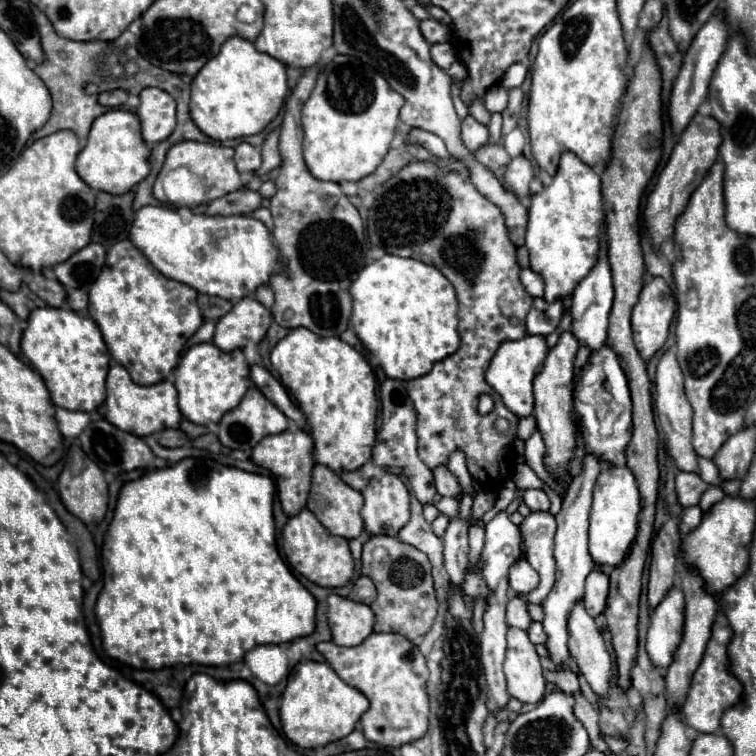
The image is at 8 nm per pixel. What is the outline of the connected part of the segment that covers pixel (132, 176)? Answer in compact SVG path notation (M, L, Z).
M129 110L101 114L89 132L87 146L77 156L77 174L93 188L109 194L125 194L149 174L149 146L141 138L139 118Z

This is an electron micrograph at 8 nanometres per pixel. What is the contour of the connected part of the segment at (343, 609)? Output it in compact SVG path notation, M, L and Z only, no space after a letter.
M331 594L327 620L335 644L357 646L373 632L375 614L367 604L359 604L349 598Z

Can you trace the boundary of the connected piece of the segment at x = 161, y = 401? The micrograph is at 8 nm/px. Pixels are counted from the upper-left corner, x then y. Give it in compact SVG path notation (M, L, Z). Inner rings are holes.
M113 364L107 374L107 420L117 426L123 432L131 432L135 436L149 436L167 428L177 428L181 422L181 412L177 406L177 390L169 380L151 384L151 386L139 386L131 380L129 372Z

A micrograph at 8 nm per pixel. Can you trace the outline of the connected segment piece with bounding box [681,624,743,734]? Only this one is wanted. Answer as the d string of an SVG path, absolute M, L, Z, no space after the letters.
M719 624L713 626L705 656L703 656L697 672L693 674L693 684L691 684L689 696L687 696L685 704L681 706L681 714L685 718L685 724L695 728L697 732L703 732L703 734L719 732L723 712L729 710L731 706L735 706L743 694L743 684L729 672L727 646L729 646L731 638L733 638L733 634L731 634L729 626L719 626Z

